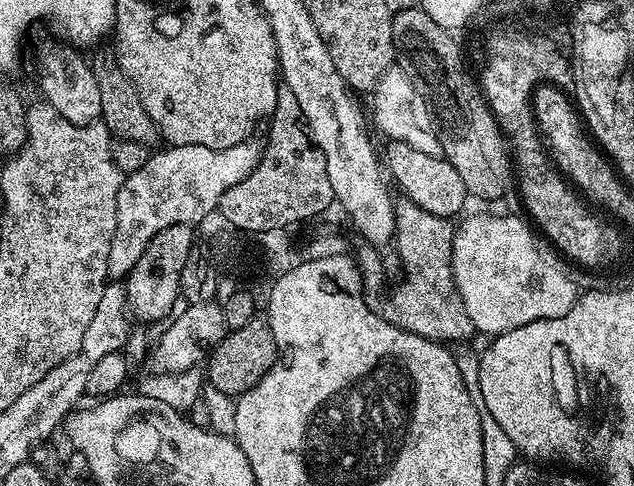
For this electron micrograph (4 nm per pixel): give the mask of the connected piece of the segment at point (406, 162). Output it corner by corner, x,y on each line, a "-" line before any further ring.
389,141
384,144
383,147
383,163
384,166
387,168
388,174
391,176
393,174
393,179
395,182
397,182
397,187
399,190
401,190
400,194
404,196
406,199
410,199
411,201
415,201
415,205
419,205
419,209
423,209
427,213
435,213
439,217
443,217
444,219
452,220
454,218
453,215
460,216
462,212
461,210
465,207
465,199
467,200
467,192
465,190
465,186
463,185
463,177
459,177
459,173
455,173
455,165
451,165
444,157
441,155
432,155
431,153
422,153
419,149
414,149
412,145
407,145
403,141

